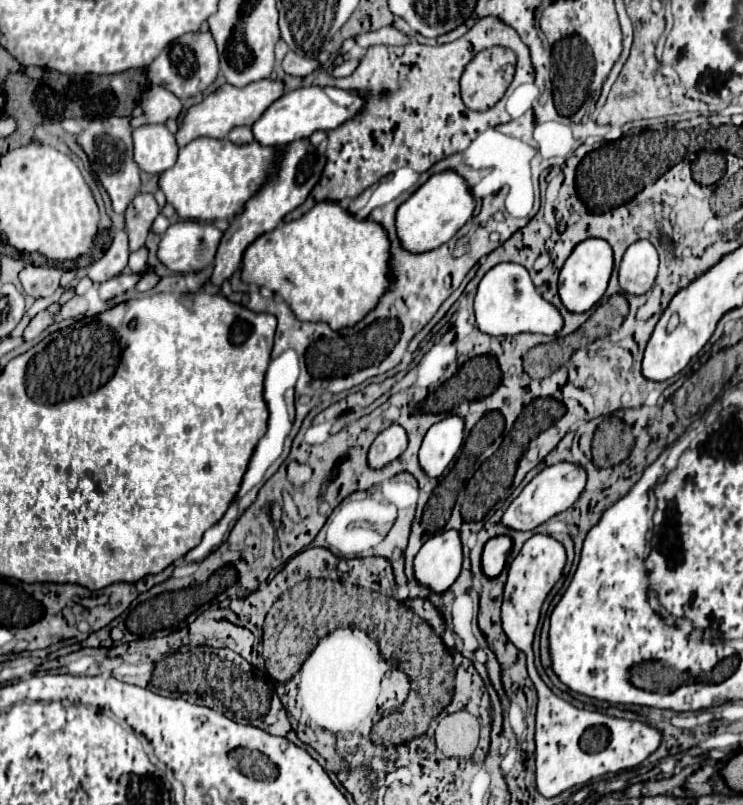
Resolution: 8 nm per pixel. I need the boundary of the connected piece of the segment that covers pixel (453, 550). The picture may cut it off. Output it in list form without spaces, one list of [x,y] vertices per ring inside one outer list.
[[[446,530],[432,536],[420,548],[414,558],[416,580],[434,590],[448,590],[458,578],[462,568],[462,542],[458,530]]]

